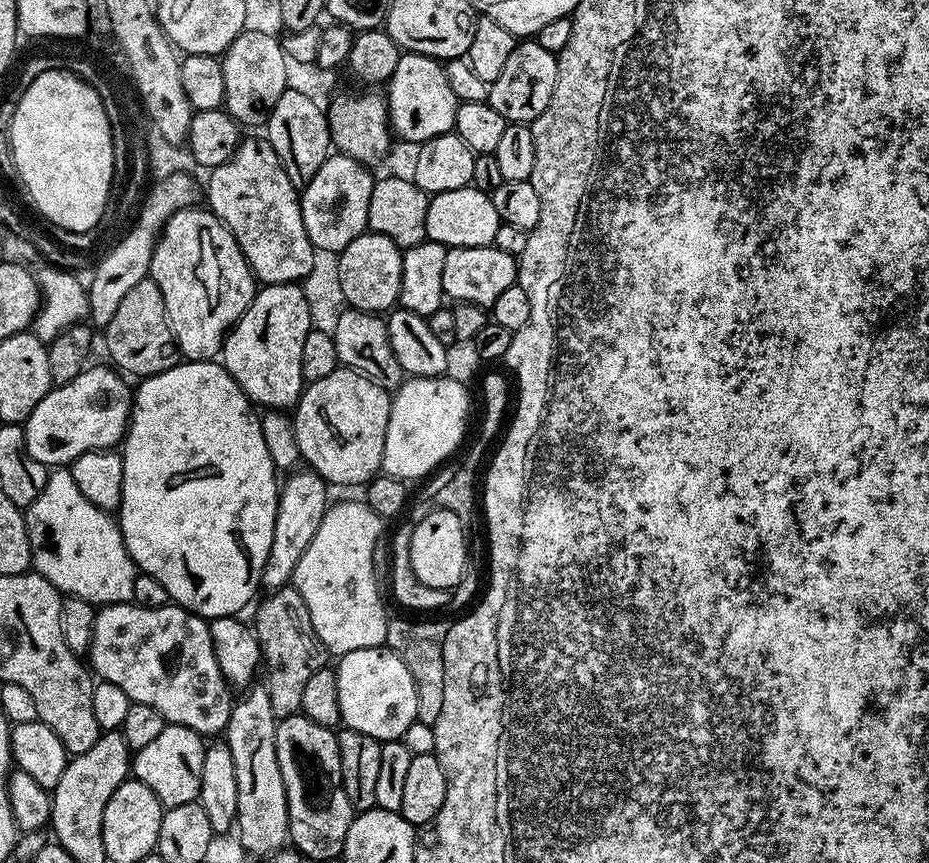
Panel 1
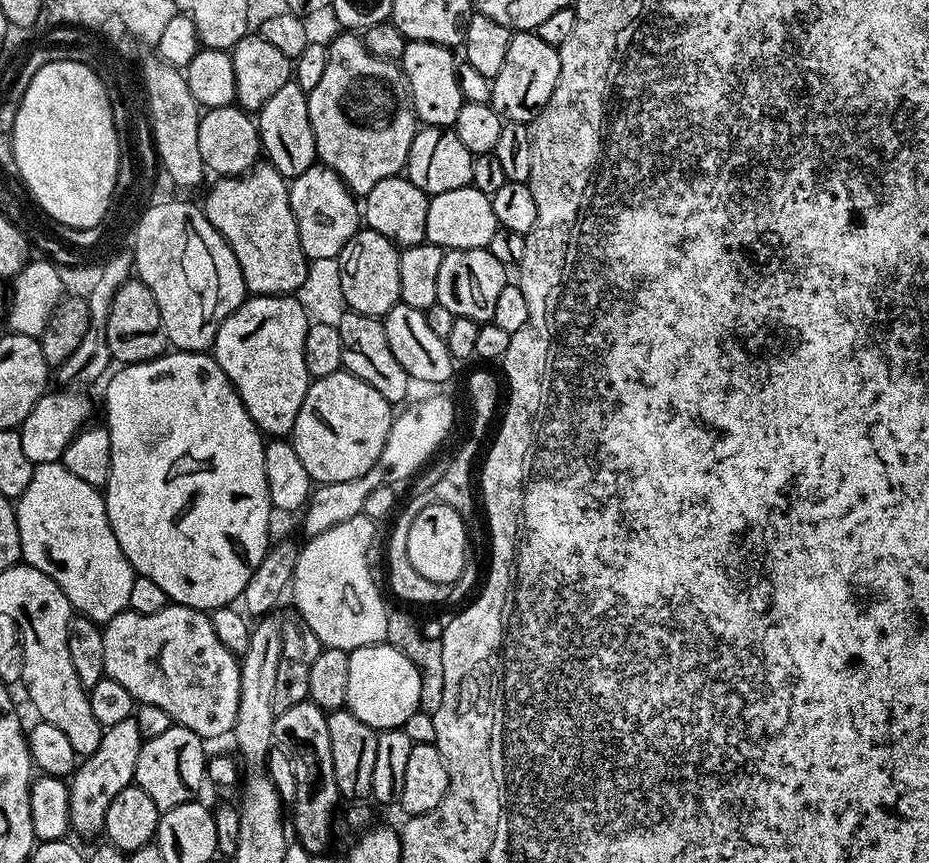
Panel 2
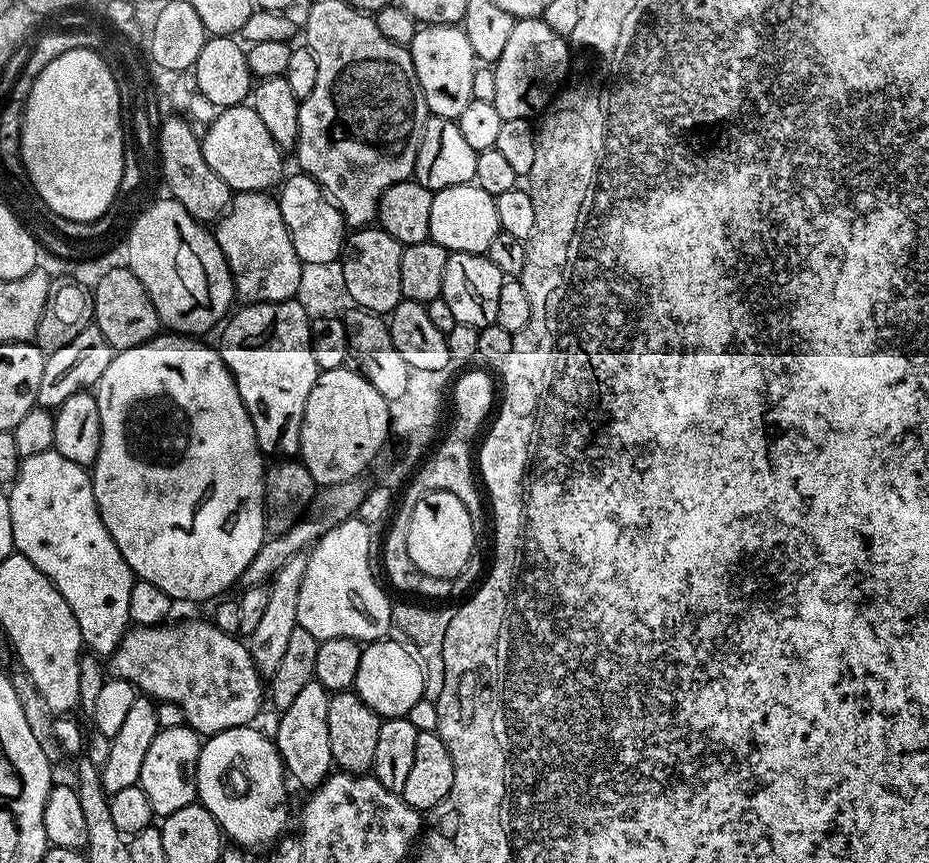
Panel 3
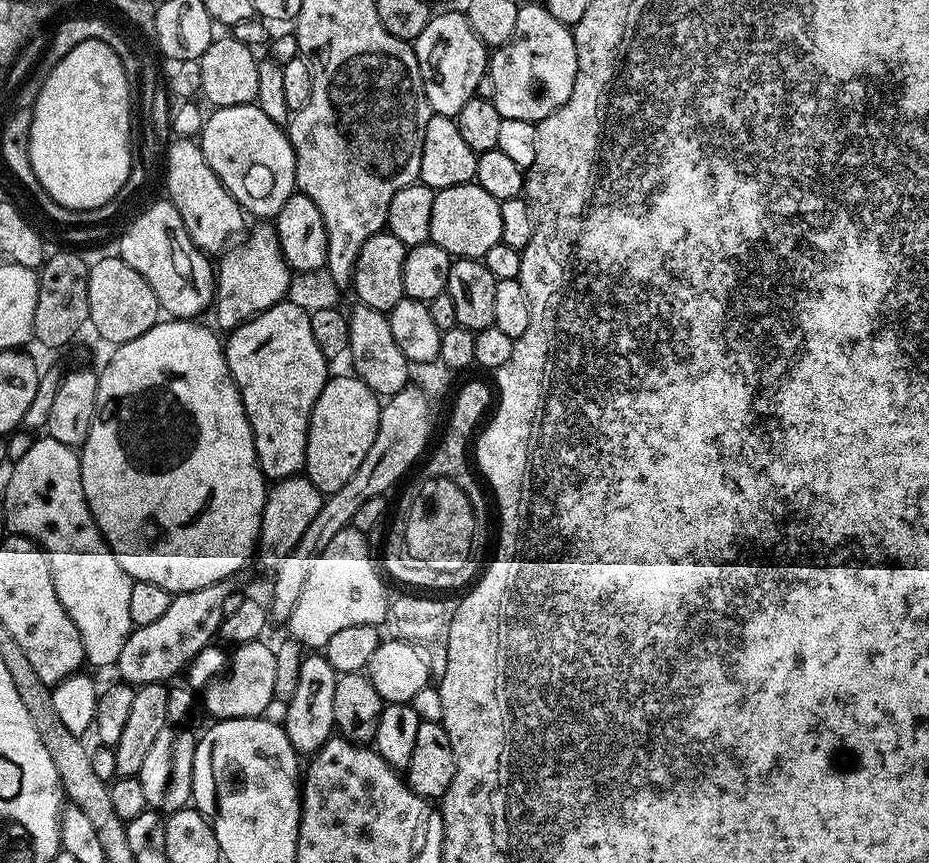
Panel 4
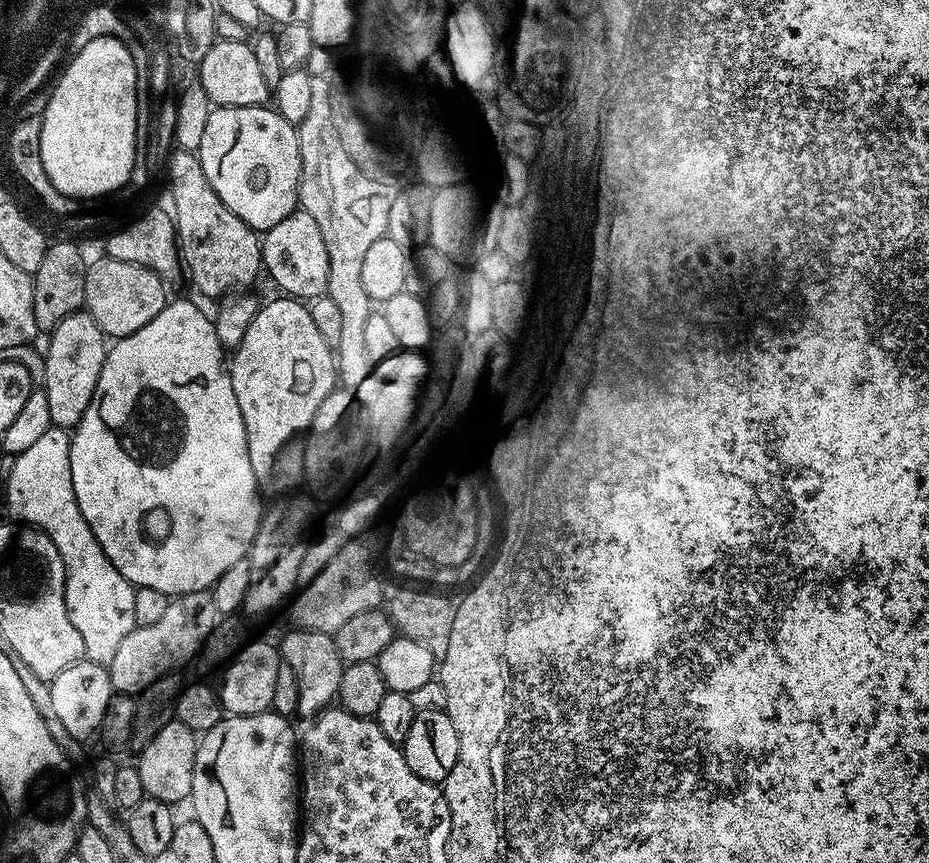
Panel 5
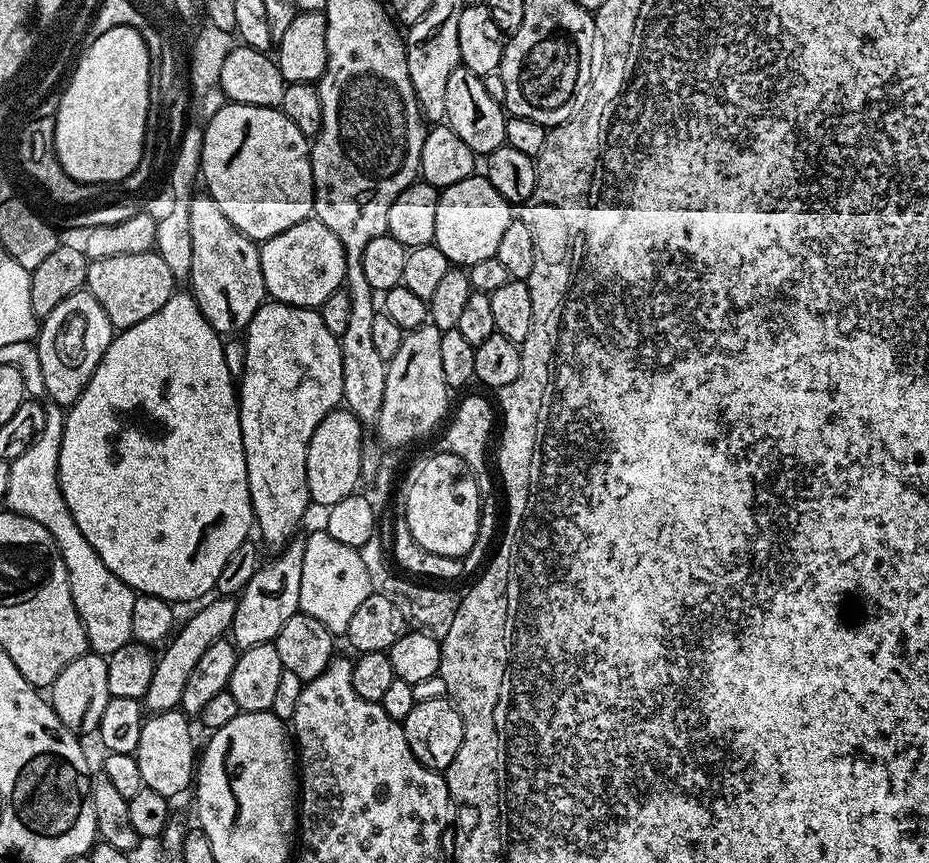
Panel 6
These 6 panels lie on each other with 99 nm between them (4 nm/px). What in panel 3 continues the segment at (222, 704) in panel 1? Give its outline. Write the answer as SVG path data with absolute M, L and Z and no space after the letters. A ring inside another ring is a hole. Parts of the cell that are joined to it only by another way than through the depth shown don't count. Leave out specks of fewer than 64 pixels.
M184 620L181 624L165 622L152 628L129 627L122 642L112 651L110 663L117 677L128 680L143 695L159 702L169 700L176 706L182 706L187 727L207 738L222 730L243 728L251 725L252 720L266 704L266 684L260 671L254 666L247 643L233 633L223 632L216 625L204 620Z

